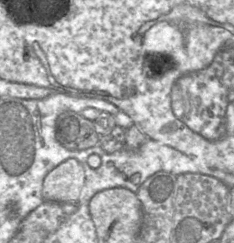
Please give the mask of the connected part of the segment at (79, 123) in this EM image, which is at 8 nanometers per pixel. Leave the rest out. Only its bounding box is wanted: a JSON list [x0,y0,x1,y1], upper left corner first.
[56,111,100,151]

